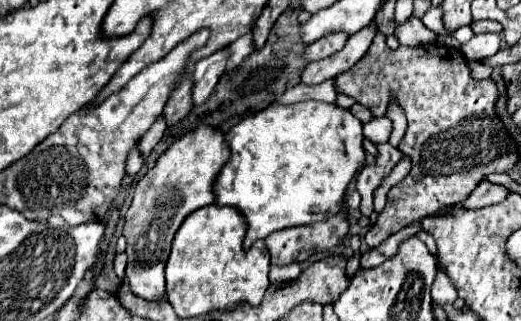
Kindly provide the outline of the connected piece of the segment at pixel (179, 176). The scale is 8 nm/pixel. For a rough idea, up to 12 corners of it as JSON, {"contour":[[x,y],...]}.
{"contour":[[197,126],[137,182],[125,216],[125,280],[165,298],[181,222],[215,202],[231,148]]}

